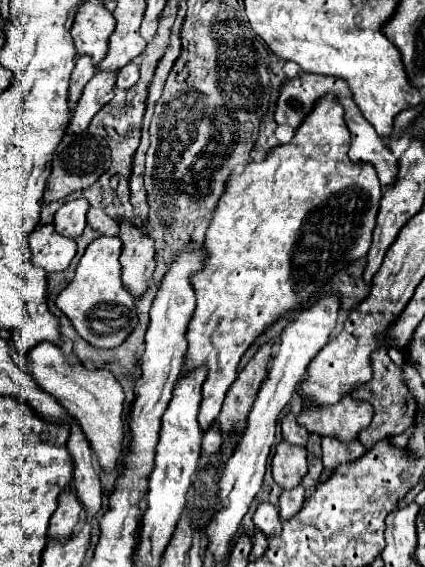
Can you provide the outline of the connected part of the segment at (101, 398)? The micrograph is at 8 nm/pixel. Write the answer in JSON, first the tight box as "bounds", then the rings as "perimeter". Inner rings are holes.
{"bounds":[25,342,123,470],"perimeter":[[[47,342],[37,344],[29,354],[25,368],[29,376],[51,396],[57,398],[57,402],[81,424],[81,430],[85,432],[93,452],[97,454],[97,462],[103,470],[113,470],[123,454],[121,442],[123,442],[123,390],[115,376],[109,370],[87,370],[79,362],[75,366],[69,366],[63,352]]]}

